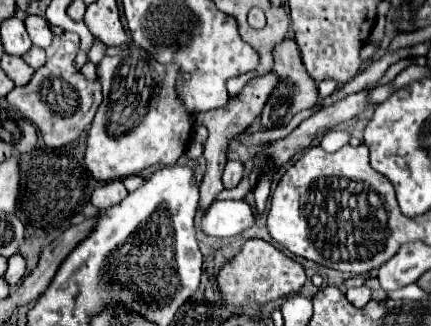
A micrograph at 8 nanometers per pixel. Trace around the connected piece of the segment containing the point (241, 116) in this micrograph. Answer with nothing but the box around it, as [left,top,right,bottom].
[193,73,277,211]

